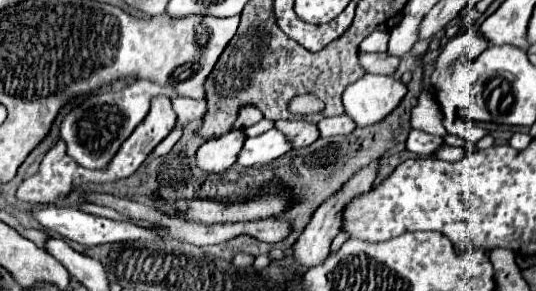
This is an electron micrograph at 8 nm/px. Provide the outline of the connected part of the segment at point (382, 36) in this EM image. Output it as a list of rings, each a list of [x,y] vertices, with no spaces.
[[[378,31],[371,33],[363,43],[361,43],[361,53],[375,53],[375,51],[387,51],[390,32]]]

